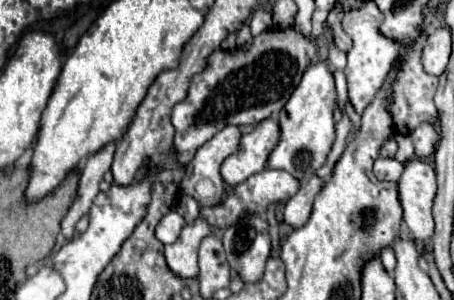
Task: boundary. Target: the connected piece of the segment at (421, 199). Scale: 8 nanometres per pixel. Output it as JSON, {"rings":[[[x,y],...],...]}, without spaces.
{"rings":[[[410,159],[404,165],[404,175],[398,181],[398,195],[400,205],[404,209],[404,223],[414,233],[416,241],[428,241],[434,235],[434,217],[432,217],[432,201],[436,195],[436,171],[430,163],[422,159]]]}

